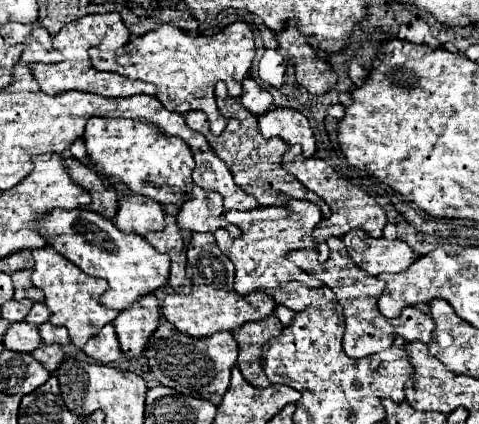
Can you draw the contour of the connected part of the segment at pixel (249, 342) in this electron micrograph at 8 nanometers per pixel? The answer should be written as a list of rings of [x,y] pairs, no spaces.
[[[268,316],[262,322],[246,322],[244,326],[232,330],[238,344],[238,368],[242,376],[256,388],[270,386],[266,374],[262,372],[262,346],[278,336],[282,324],[276,316]]]

